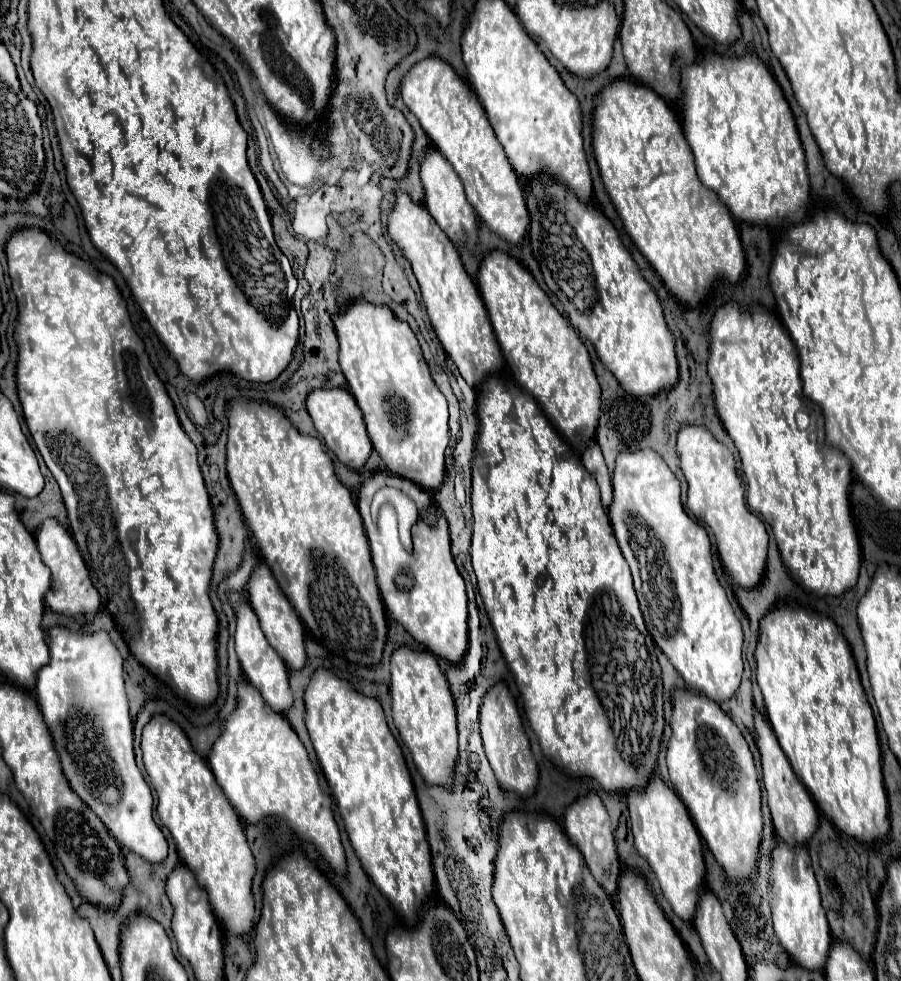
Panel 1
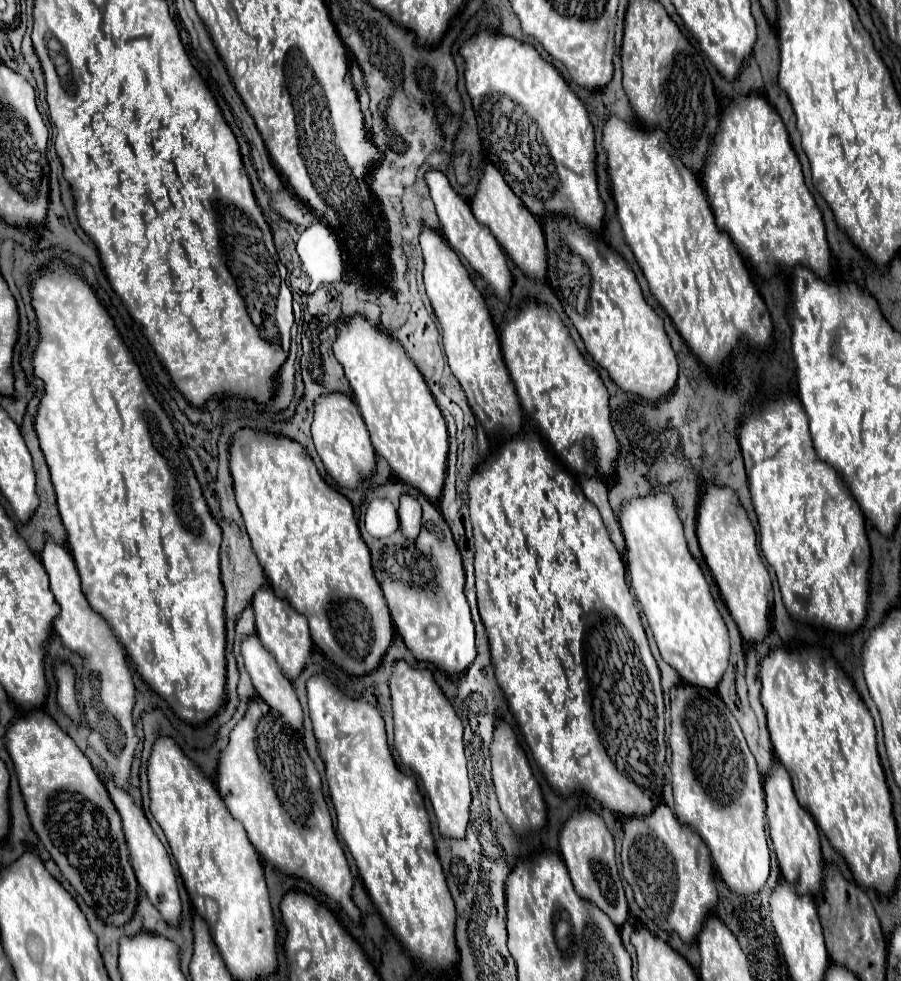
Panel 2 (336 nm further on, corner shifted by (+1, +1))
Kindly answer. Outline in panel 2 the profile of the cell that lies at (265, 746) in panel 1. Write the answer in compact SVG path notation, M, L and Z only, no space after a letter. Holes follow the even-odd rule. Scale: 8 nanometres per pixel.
M252 700L246 716L230 730L230 742L220 754L216 788L228 812L242 822L248 840L266 862L286 876L310 882L336 900L352 922L360 922L362 914L350 896L350 866L322 796L320 774L304 752L300 734L266 702Z

